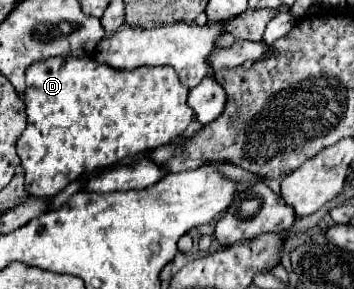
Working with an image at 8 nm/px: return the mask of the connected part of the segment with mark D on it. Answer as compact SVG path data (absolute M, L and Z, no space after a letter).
M54 57L42 63L34 63L26 71L26 85L24 105L28 127L18 139L16 151L24 167L24 187L28 195L38 199L54 197L70 181L76 181L84 173L110 167L120 159L134 157L148 149L170 143L184 133L194 117L190 105L186 103L188 87L180 83L178 75L170 67L140 67L134 71L118 71L88 57Z

